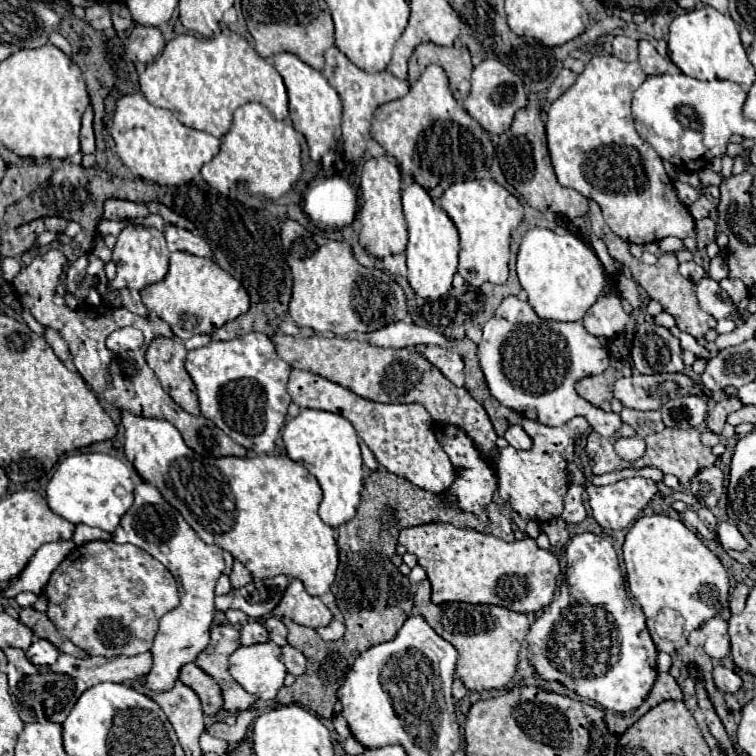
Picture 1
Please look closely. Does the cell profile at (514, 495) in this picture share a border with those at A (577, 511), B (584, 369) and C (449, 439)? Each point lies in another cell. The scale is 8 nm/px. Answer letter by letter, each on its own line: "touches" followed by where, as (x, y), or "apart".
A: touches (563, 500)
B: touches (559, 425)
C: touches (496, 473)

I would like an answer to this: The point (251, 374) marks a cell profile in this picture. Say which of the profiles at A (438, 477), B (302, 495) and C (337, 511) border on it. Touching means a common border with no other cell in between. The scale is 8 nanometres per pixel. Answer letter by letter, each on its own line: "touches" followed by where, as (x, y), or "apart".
A: touches (286, 388)
B: touches (261, 453)
C: touches (281, 428)

